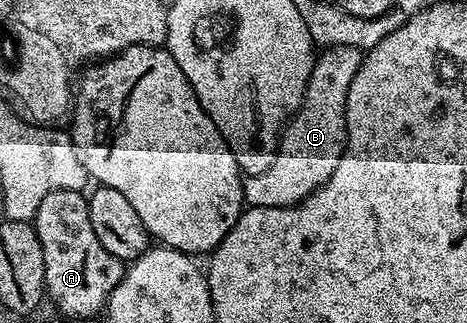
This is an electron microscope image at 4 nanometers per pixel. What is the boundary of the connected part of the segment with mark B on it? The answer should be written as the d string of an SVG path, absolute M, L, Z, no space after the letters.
M335 45L324 47L316 55L303 105L284 127L269 170L244 179L243 198L250 207L288 208L329 182L333 170L337 170L337 162L341 162L343 151L347 149L345 98L349 98L349 85L363 57L364 53L353 46Z

